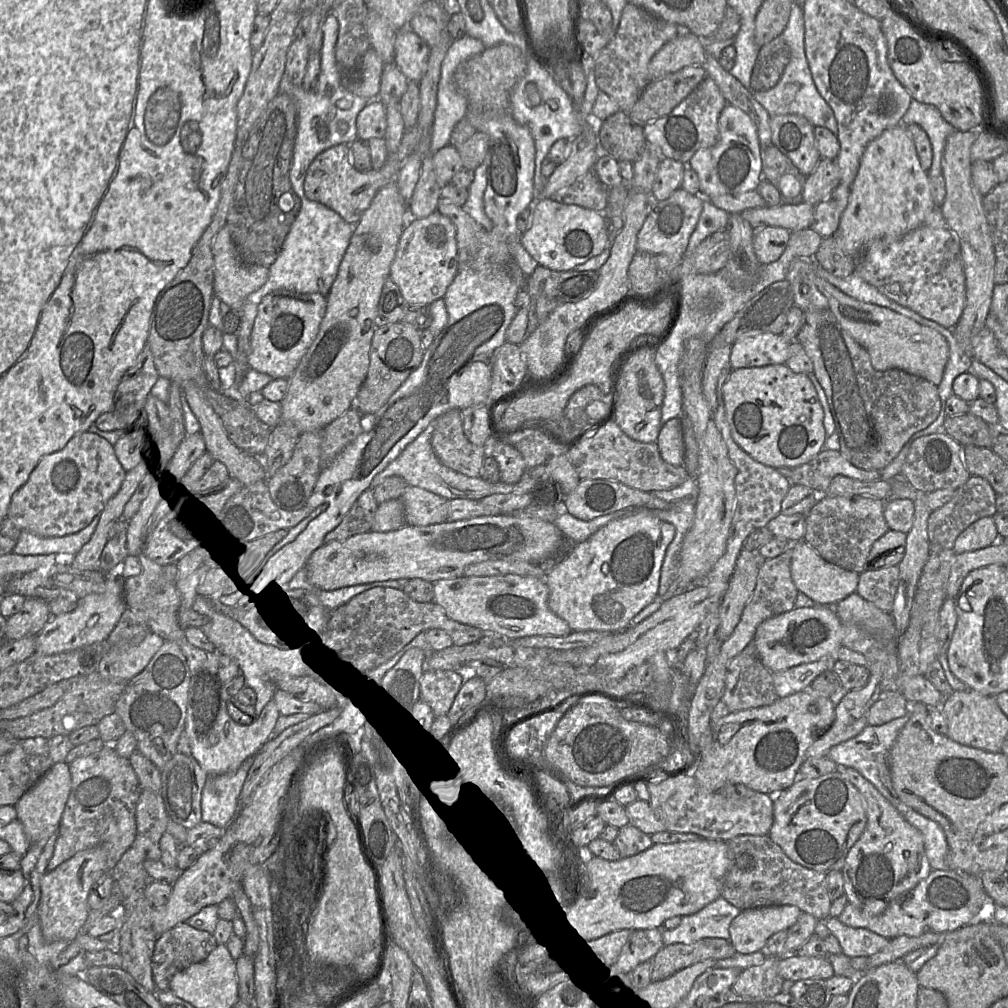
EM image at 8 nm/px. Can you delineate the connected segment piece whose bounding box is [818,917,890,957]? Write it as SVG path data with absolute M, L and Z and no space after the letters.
M828 917L825 920L818 920L818 921L823 921L825 926L828 928L828 930L831 932L831 934L833 936L835 936L842 948L842 954L848 957L869 957L871 955L874 955L876 953L878 953L879 951L881 951L883 948L885 948L889 941L887 938L884 938L874 932L871 932L867 929L864 928L852 928L849 926L844 925L843 923L841 923L838 918L832 918L832 917Z

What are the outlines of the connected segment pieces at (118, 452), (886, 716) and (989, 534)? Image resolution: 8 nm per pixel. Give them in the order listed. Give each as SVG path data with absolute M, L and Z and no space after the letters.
M126 431L113 446L115 455L125 472L137 468L145 459L151 436L149 431Z
M899 690L881 692L879 699L869 708L867 723L879 726L900 718L909 713L909 706L910 703Z
M983 517L963 530L955 540L956 554L988 547L999 540L993 517Z

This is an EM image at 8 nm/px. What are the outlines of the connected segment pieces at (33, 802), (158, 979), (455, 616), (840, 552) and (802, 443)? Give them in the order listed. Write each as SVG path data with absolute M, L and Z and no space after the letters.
M63 762L56 763L14 805L17 820L23 825L24 833L30 844L48 838L59 830L62 813L70 790L71 774L69 765Z
M179 923L157 937L152 955L152 975L157 990L170 990L172 977L201 962L217 946L213 933Z
M515 574L489 577L462 576L434 582L433 592L433 601L443 608L450 619L479 628L488 634L496 634L506 639L516 639L526 636L566 636L572 632L568 623L549 608L549 588L545 579Z
M861 495L820 496L818 502L806 515L803 541L807 542L827 562L860 574L865 570L865 563L872 545L889 530L884 517L884 505L885 500Z
M786 363L732 369L722 393L733 439L756 461L773 468L795 468L822 451L827 438L824 412L808 374L795 373Z

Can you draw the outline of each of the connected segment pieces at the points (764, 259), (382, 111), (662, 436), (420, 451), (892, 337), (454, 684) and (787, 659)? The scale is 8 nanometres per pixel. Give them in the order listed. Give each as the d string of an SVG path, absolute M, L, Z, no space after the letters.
M766 226L754 230L753 249L761 265L775 262L788 246L791 232L782 227Z
M373 99L358 114L356 120L358 140L384 138L386 128L386 106L379 99Z
M672 418L663 424L656 444L663 460L673 466L683 466L685 444L680 418Z
M436 420L432 421L426 429L420 433L417 438L408 444L402 453L392 461L383 471L378 473L370 484L370 489L374 489L381 484L385 479L391 476L402 477L408 484L408 486L416 486L426 491L437 494L447 500L453 499L470 499L481 500L484 497L493 494L525 494L529 493L529 490L536 482L536 477L529 476L526 473L523 474L521 479L517 483L508 484L502 481L491 483L484 480L482 477L469 477L459 472L452 470L451 468L443 465L436 456L432 444L431 438L436 428Z
M817 275L815 276L814 283L819 291L826 297L828 309L833 313L842 328L868 351L872 367L875 370L885 371L897 368L909 374L924 378L936 386L939 385L942 380L945 365L949 358L949 347L947 341L941 334L930 327L921 325L888 308L856 300L844 294Z
M462 669L425 670L418 685L418 701L421 701L431 717L443 717L450 709L466 676Z
M824 605L794 608L768 618L756 629L753 642L762 664L772 673L783 671L803 663L831 656L832 663L837 649L842 646L843 623L836 612Z

